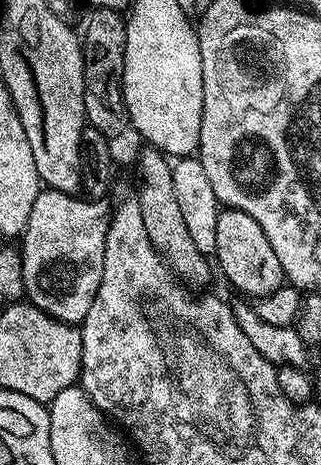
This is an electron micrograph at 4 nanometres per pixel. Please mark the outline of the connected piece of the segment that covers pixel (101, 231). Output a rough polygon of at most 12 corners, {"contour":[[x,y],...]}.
{"contour":[[44,188],[19,243],[26,300],[82,324],[106,198]]}

